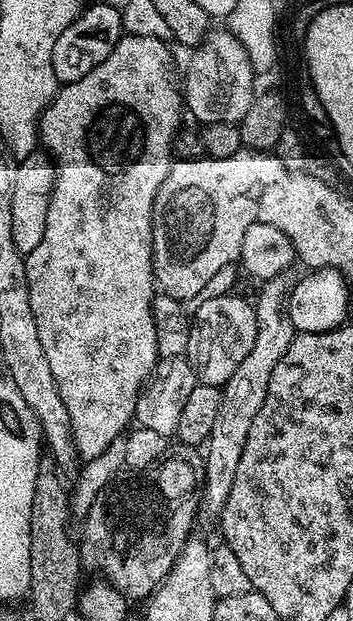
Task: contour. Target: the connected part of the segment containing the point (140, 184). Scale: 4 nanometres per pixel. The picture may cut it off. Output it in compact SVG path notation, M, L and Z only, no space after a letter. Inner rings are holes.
M123 35L120 43L112 50L112 54L108 54L108 58L100 62L100 66L84 74L84 78L59 87L54 94L54 99L42 112L40 121L40 140L45 151L56 161L56 175L43 238L34 250L25 253L28 290L32 302L32 314L36 314L36 330L40 330L40 346L44 346L44 358L48 358L52 378L56 378L60 398L64 400L64 406L68 410L75 453L86 462L104 453L106 447L112 446L114 441L117 441L131 427L137 410L137 398L141 395L144 385L150 380L160 360L156 326L153 322L156 281L153 264L152 210L157 190L164 182L172 163L170 151L175 151L176 137L183 127L182 112L184 116L183 93L179 85L178 88L174 85L174 80L170 77L170 68L166 65L170 60L170 52L166 49L166 43L165 39L157 36Z

